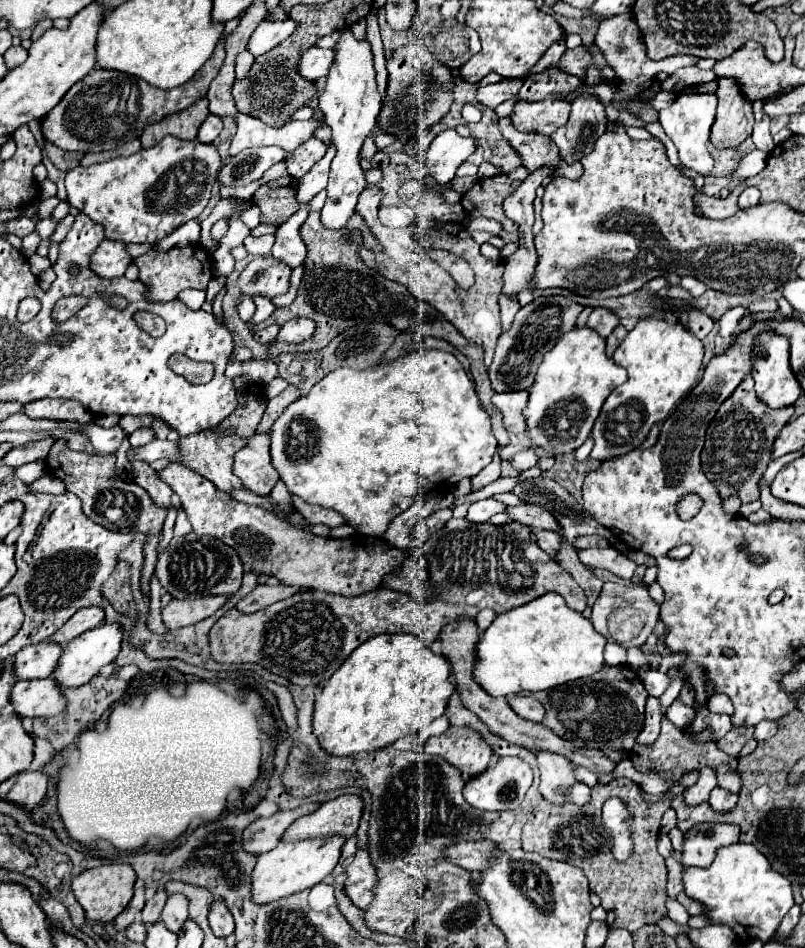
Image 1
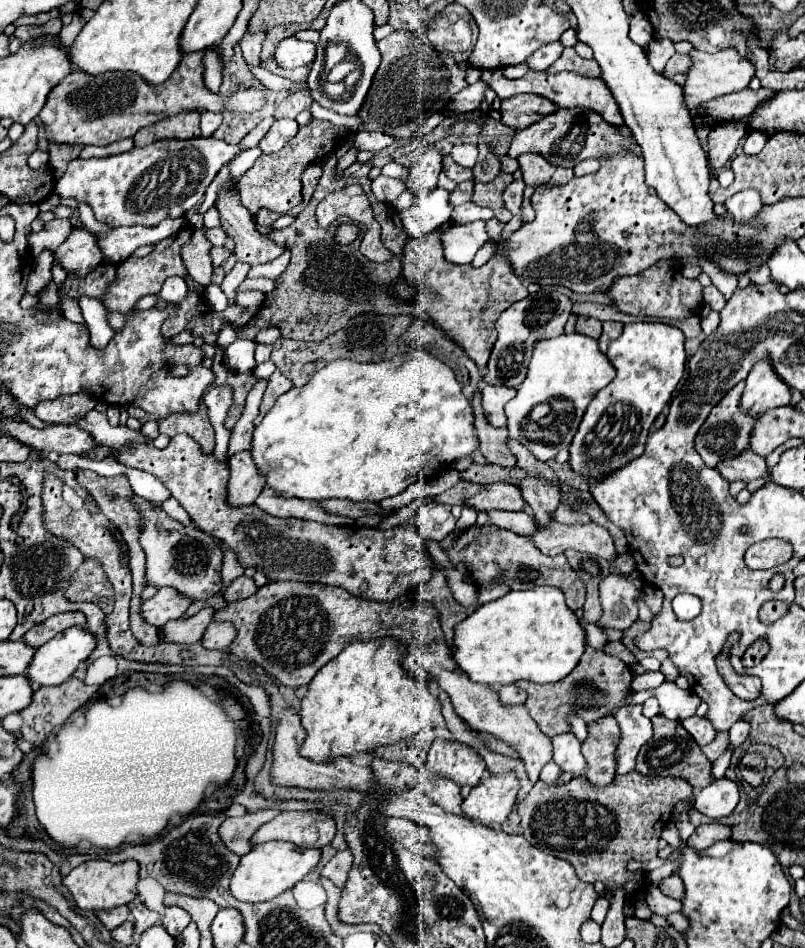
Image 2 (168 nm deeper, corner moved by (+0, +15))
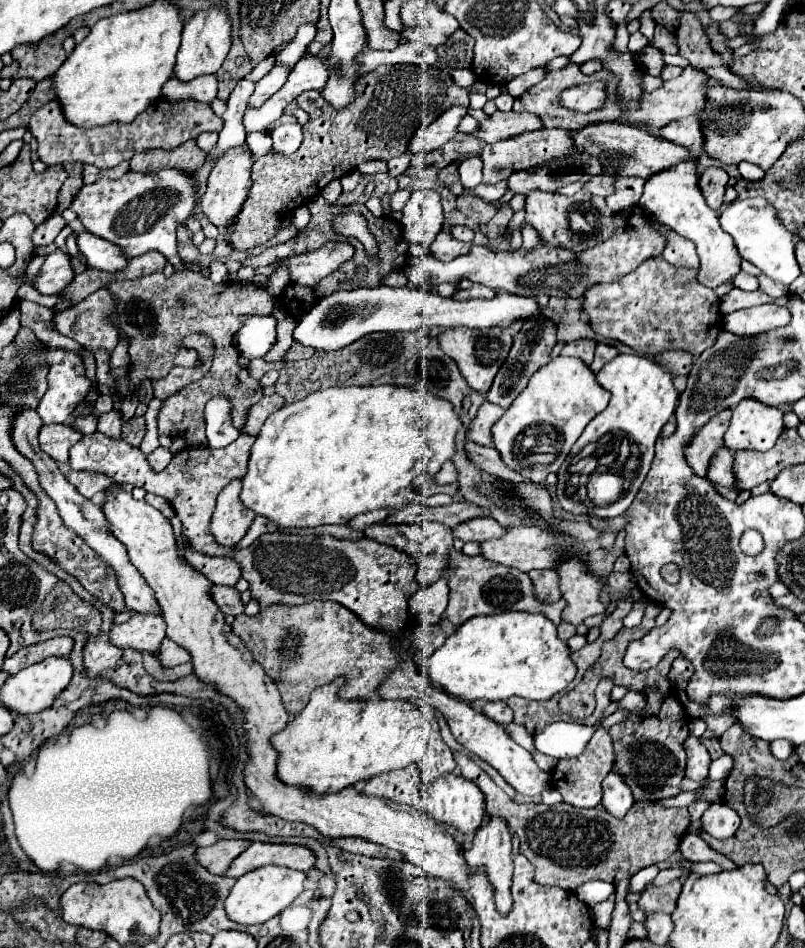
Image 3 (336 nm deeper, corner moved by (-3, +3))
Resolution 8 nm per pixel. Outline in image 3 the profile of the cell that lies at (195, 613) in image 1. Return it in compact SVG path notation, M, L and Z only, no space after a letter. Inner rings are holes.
M133 614L127 622L113 626L109 642L117 648L131 648L137 652L155 654L165 638L165 622L161 616L137 616Z

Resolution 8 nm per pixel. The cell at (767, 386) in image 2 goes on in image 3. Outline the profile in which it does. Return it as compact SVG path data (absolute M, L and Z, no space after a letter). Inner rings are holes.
M743 400L733 410L729 430L723 436L729 450L765 452L775 446L783 432L783 412L755 400Z

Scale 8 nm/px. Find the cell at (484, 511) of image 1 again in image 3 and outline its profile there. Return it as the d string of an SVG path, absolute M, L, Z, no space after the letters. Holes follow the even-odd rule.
M439 580L425 590L421 588L409 600L409 614L413 618L417 618L419 624L423 624L423 626L439 624L439 620L447 608L447 600L449 600L447 594L449 594L449 588L445 586L445 580Z

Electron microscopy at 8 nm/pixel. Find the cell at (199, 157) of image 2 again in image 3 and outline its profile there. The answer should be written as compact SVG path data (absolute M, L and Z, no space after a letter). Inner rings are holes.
M165 168L153 176L127 172L119 180L101 178L97 184L83 186L77 194L77 200L73 200L71 210L77 214L89 234L119 246L127 260L157 250L177 272L181 272L185 268L177 254L175 230L189 218L195 206L195 190L195 180L191 176L185 180L185 176L173 168Z

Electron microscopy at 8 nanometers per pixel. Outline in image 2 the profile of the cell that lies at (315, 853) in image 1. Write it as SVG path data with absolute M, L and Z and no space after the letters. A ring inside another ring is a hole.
M272 840L266 844L254 846L248 854L240 858L240 864L230 880L230 892L234 898L242 902L266 902L284 890L292 888L300 882L318 862L320 862L320 848L298 848L284 840Z

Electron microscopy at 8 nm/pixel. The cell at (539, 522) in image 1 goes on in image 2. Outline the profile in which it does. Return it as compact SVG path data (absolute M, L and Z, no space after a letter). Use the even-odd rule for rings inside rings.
M488 484L480 494L466 500L476 510L524 510L528 504L520 486Z

